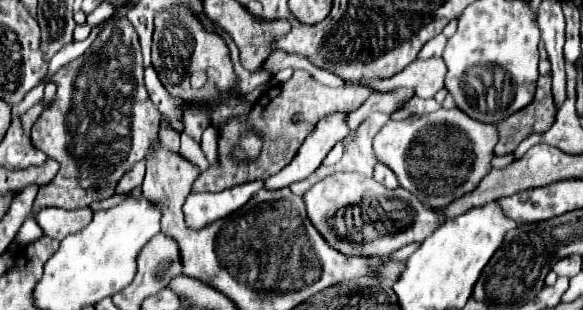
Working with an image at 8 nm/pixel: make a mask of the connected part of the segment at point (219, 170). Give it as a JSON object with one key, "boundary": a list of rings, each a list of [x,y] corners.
{"boundary":[[[294,70],[292,78],[286,80],[284,84],[268,88],[260,100],[252,108],[252,122],[254,126],[264,134],[264,150],[256,162],[250,162],[248,166],[244,164],[234,164],[228,158],[228,146],[232,146],[234,138],[222,138],[218,148],[220,148],[220,166],[210,166],[206,172],[202,172],[196,182],[194,190],[196,192],[220,192],[224,188],[232,188],[244,182],[252,180],[264,180],[276,172],[280,172],[296,154],[300,142],[308,136],[312,126],[328,116],[338,112],[340,108],[358,108],[368,96],[375,92],[366,86],[342,86],[342,88],[328,88],[320,82],[316,82],[308,72],[304,70]]]}

